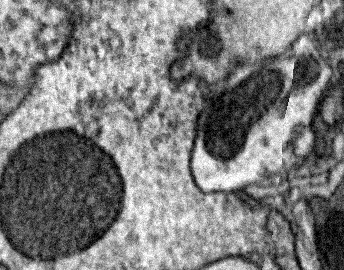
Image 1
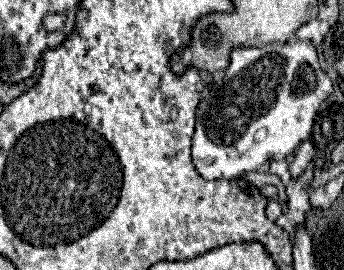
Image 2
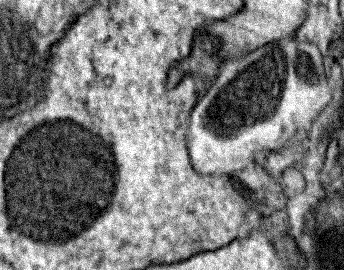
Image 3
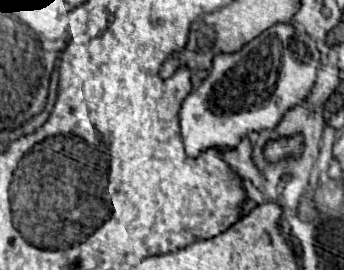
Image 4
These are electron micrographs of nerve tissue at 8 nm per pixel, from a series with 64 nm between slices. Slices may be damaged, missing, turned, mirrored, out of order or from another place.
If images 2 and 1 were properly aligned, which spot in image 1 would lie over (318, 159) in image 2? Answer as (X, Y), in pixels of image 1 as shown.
(320, 147)

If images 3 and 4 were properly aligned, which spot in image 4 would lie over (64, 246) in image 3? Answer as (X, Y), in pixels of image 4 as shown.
(68, 258)

